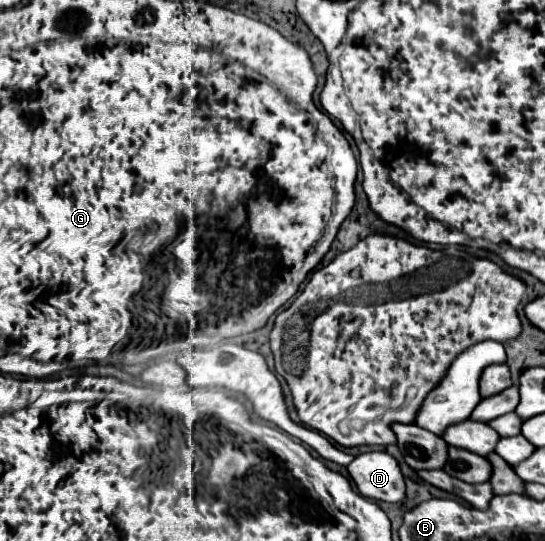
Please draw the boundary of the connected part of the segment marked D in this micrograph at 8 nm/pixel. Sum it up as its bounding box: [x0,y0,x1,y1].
[348,451,406,503]

